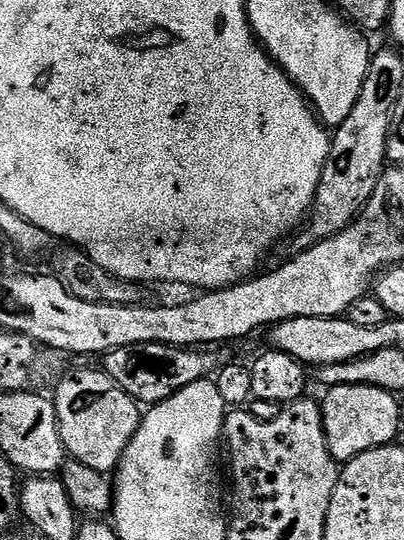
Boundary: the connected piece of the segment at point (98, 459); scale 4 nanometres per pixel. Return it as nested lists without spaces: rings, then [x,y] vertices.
[[[103,369],[76,370],[68,374],[56,386],[54,393],[56,403],[56,415],[58,416],[58,432],[62,436],[65,455],[74,461],[80,461],[87,468],[105,476],[111,475],[119,466],[130,440],[134,440],[134,434],[138,432],[142,417],[141,403],[135,402],[110,375],[104,373]]]

